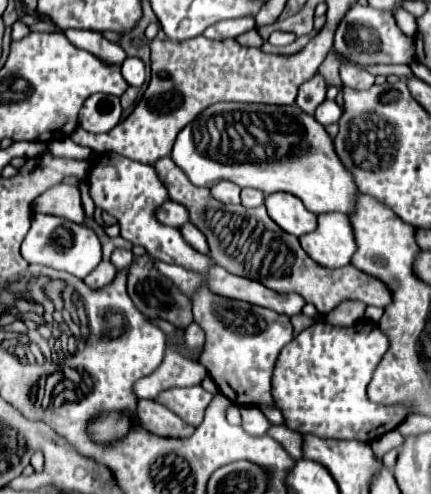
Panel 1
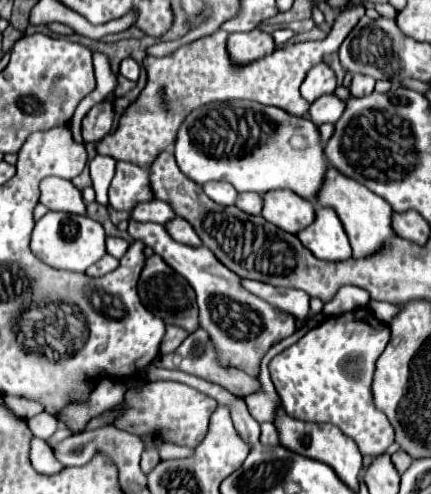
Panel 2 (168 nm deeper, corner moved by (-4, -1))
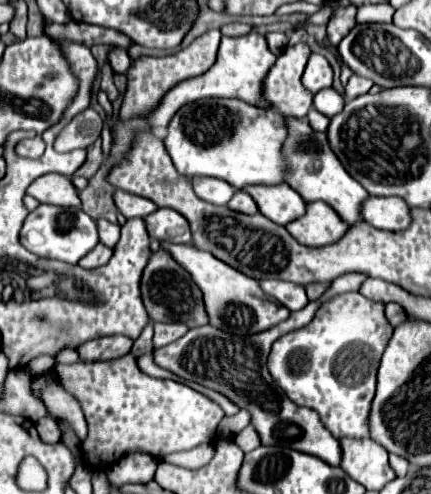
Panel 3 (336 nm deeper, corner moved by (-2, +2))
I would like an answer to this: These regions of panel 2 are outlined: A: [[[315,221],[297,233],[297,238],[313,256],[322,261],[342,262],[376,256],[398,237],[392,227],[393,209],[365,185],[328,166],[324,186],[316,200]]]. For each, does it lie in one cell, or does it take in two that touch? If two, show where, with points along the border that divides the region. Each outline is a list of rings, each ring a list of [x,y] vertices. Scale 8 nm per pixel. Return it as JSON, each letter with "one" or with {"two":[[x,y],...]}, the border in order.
{"A":{"two":[[317,207],[330,206],[337,213],[348,238],[352,257]]}}

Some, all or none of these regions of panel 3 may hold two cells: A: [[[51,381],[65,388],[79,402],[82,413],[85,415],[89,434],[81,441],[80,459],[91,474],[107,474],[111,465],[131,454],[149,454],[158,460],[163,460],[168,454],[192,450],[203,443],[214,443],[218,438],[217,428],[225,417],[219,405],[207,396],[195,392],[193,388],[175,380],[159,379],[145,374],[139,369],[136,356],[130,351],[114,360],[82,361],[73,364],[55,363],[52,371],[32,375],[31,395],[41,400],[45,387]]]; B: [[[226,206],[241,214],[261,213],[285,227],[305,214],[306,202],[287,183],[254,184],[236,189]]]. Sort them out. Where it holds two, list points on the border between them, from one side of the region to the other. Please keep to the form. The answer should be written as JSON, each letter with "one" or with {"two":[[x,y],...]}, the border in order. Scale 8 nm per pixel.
{"A":"one","B":{"two":[[242,189],[253,199],[259,212]]}}

